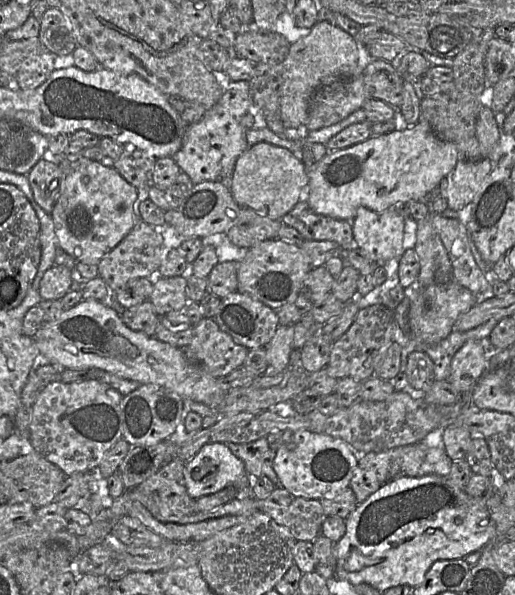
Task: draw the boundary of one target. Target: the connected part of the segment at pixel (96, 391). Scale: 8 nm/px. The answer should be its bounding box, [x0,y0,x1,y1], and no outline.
[29,381,123,476]

